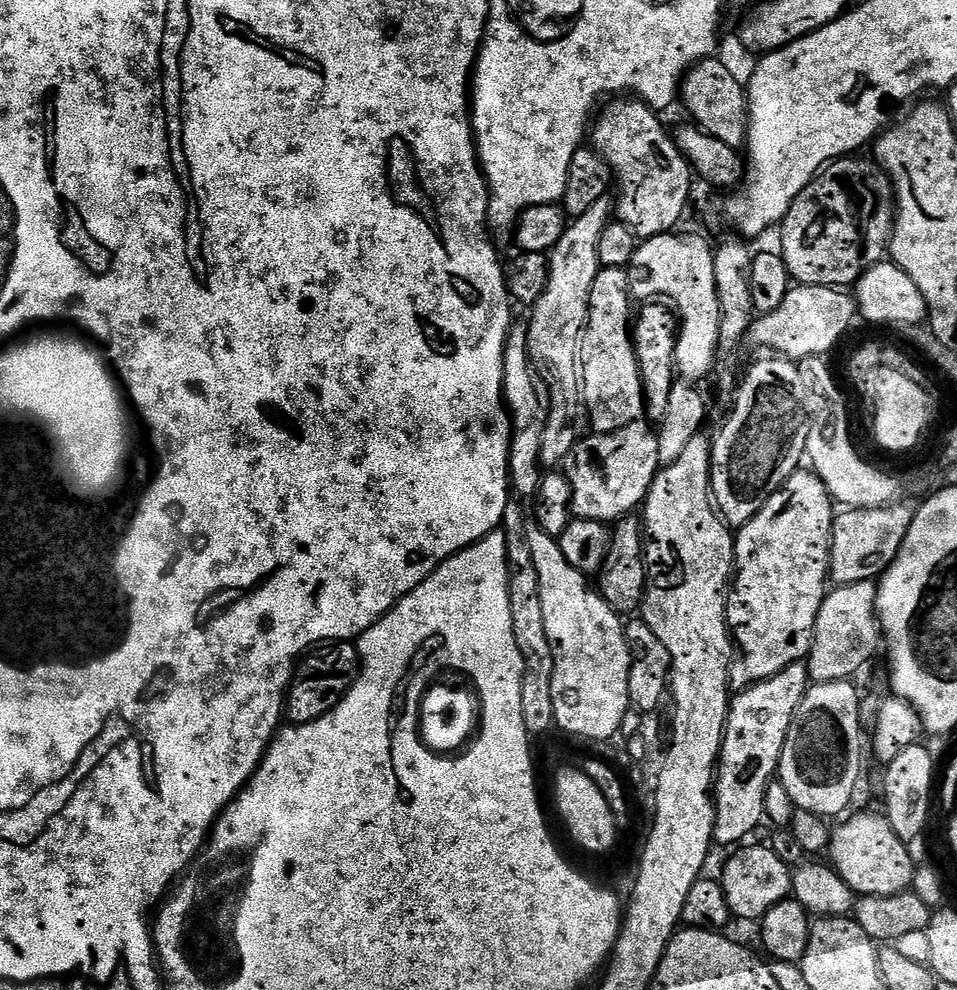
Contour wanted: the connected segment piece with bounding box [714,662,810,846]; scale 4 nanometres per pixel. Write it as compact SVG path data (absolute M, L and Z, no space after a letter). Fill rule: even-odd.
M807 663L786 666L778 674L757 684L741 688L731 697L724 741L720 747L720 763L716 765L714 799L716 802L715 843L739 845L752 831L765 823L764 803L767 788L777 779L782 750L798 706L810 687Z

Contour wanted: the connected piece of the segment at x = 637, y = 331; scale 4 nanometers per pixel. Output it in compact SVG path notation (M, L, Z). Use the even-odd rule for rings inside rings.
M648 302L641 308L644 309L641 312L639 309L638 315L634 320L632 344L636 347L636 361L640 367L640 380L644 384L644 402L647 419L652 422L660 422L666 414L671 388L678 376L676 370L676 337L680 334L680 322L675 311L667 303Z

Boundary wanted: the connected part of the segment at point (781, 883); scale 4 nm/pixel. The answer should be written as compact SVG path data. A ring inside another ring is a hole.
M763 843L740 846L736 852L724 864L724 876L722 883L726 902L730 906L733 917L739 920L753 920L759 922L764 915L778 902L789 899L792 896L792 873L793 869L774 852L769 846Z

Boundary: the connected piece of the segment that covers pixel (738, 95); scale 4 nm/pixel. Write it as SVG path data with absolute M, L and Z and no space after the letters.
M705 58L692 65L684 73L684 79L681 83L678 93L679 99L684 100L684 108L689 112L691 123L697 128L702 129L706 134L718 138L718 142L726 142L726 146L737 150L745 147L748 139L748 100L746 97L746 88L743 83L736 81L736 76L717 58Z

